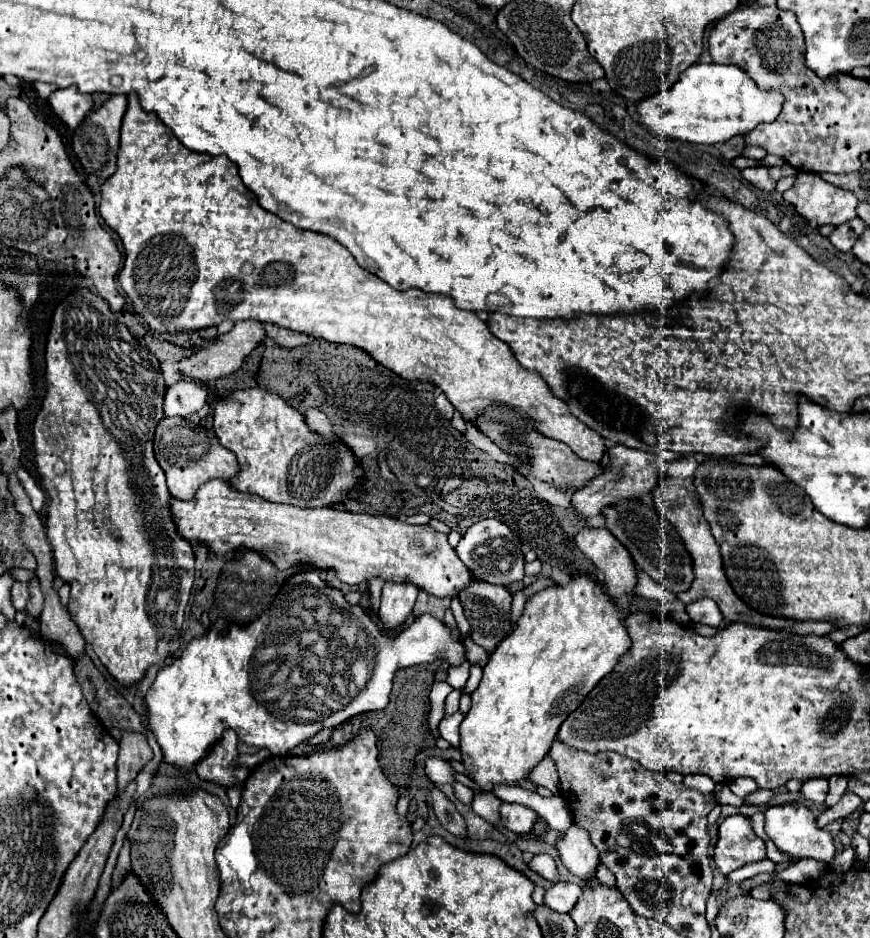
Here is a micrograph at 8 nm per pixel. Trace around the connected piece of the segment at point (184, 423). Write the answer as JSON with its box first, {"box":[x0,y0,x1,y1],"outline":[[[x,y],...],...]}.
{"box":[155,417,239,501],"outline":[[[165,417],[159,421],[155,431],[155,457],[167,475],[167,487],[171,497],[181,501],[191,501],[199,485],[207,481],[231,481],[231,477],[239,473],[237,457],[219,443],[217,435],[209,433],[205,427],[185,417]]]}

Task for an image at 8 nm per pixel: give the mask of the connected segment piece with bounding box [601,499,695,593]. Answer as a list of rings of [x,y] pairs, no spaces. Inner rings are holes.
[[[619,499],[617,503],[603,507],[601,515],[605,517],[605,527],[623,543],[623,547],[631,553],[635,565],[641,571],[649,573],[655,581],[659,581],[673,593],[681,593],[691,587],[695,579],[693,559],[673,523],[663,519],[661,513],[657,511],[655,501]]]

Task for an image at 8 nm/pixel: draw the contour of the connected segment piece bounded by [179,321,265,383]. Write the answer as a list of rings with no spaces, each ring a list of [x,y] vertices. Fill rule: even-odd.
[[[243,321],[243,323],[235,323],[235,327],[217,337],[213,345],[201,349],[199,353],[195,353],[193,357],[189,359],[181,359],[179,361],[179,371],[183,377],[191,377],[193,381],[197,383],[213,383],[217,381],[219,377],[225,377],[225,375],[231,375],[233,371],[237,371],[241,367],[241,363],[245,361],[245,357],[257,347],[257,343],[263,339],[265,331],[263,331],[263,325],[257,323],[257,321]]]

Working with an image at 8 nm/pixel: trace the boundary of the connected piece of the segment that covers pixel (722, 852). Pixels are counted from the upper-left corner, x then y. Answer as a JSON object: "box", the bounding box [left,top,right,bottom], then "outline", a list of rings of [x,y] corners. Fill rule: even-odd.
{"box":[713,815,765,873],"outline":[[[729,815],[719,825],[719,839],[715,845],[713,861],[721,873],[731,873],[747,863],[761,861],[765,855],[765,841],[755,835],[751,821],[745,815]]]}

